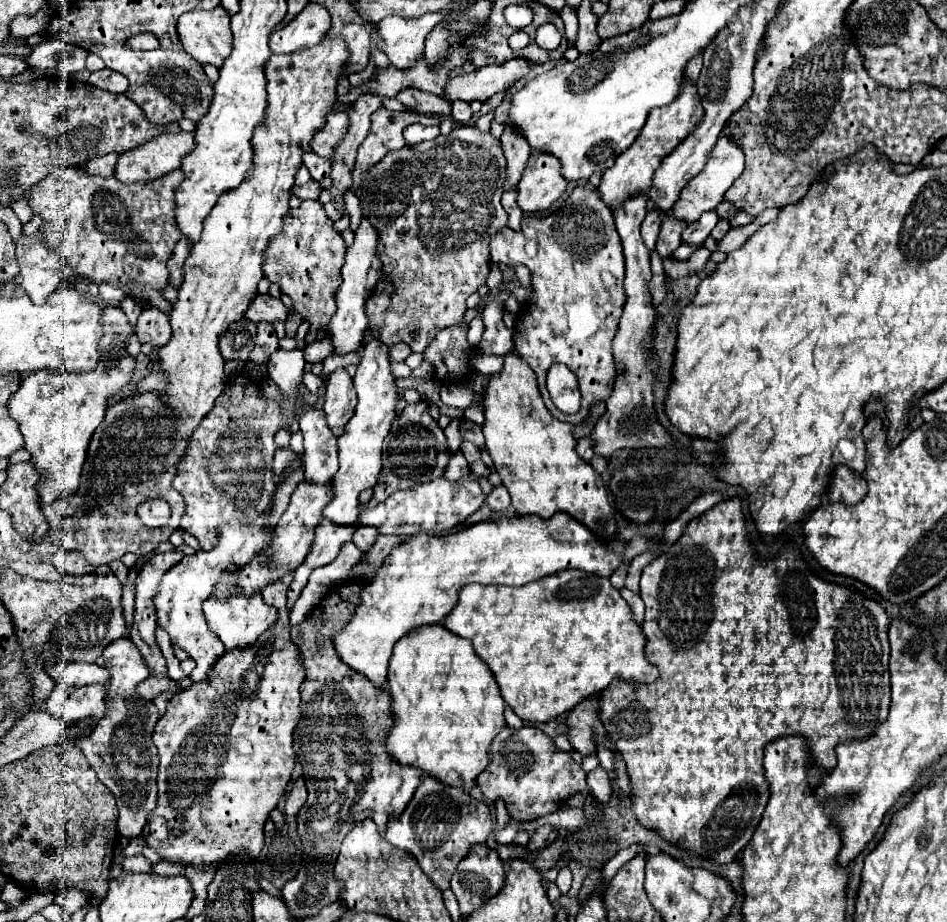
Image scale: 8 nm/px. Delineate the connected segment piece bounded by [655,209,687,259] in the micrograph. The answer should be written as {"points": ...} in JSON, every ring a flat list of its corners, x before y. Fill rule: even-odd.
{"points":[[657,209,657,213,661,213,661,217,663,217,663,227,661,227,659,239,655,243,655,251,665,259,665,257,669,257,681,245,681,233,683,233,683,229,687,225,675,221,673,215,669,215,665,211]]}

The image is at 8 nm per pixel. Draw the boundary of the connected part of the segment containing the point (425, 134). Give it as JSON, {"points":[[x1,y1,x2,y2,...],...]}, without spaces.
{"points":[[415,123,415,125,409,125,405,131,405,141,407,145,415,145,415,143,421,143,425,139,435,139,439,135,439,125,433,125,433,127,427,127,427,125,421,125,421,123]]}

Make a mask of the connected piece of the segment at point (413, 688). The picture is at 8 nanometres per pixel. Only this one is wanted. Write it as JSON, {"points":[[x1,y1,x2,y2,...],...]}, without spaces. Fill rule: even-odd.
{"points":[[441,625,425,627,421,635,409,635,409,639,401,639,401,643,395,645,389,661,387,685,393,727,385,737,385,753,399,765,417,767,425,777,433,777,451,787,461,787,469,793,475,779,491,763,489,747,493,739,507,725,503,717,505,701,501,699,497,681,485,663,477,659,473,645,467,639,445,631]]}

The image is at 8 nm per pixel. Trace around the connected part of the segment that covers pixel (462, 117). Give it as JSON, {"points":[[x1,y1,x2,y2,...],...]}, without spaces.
{"points":[[453,101,453,113,451,113,451,117,453,117,457,123,459,123,459,121,469,121,471,115,473,115,473,111,471,111,469,103,465,103,465,101]]}

